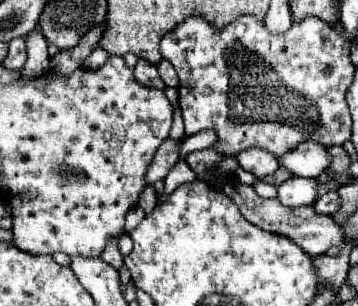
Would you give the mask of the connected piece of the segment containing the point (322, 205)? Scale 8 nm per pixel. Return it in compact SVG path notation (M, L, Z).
M333 191L333 193L325 193L325 195L321 195L317 201L315 201L315 205L313 205L319 213L325 213L325 215L333 215L333 213L337 213L339 211L339 195Z

